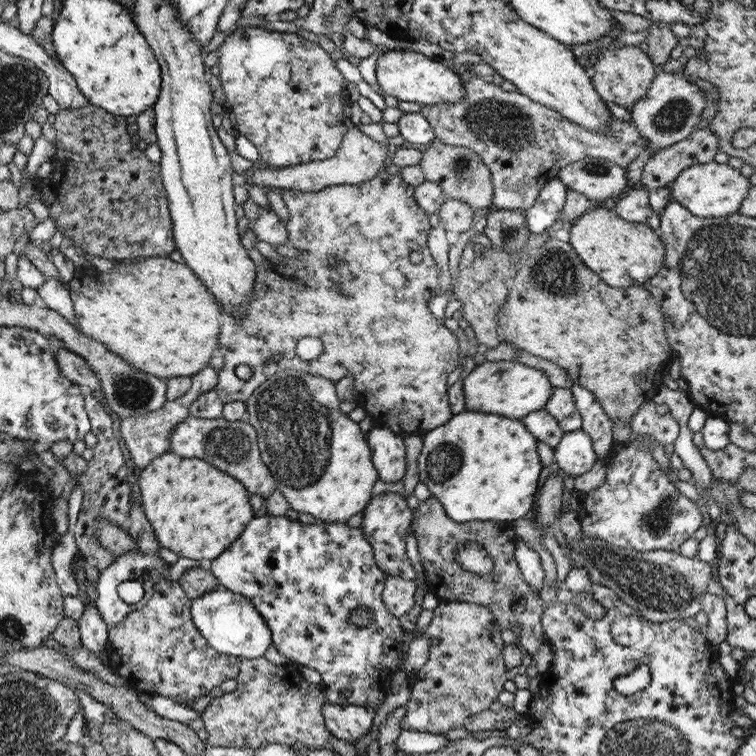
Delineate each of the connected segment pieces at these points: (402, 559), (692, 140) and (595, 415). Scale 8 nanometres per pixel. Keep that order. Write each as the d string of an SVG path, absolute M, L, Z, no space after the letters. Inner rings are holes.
M384 491L368 500L362 515L359 528L368 545L371 546L376 566L383 574L392 574L392 576L398 578L415 580L415 572L405 551L405 539L413 519L412 512L407 507L405 499L398 493Z
M709 128L691 131L687 138L650 156L638 185L646 190L669 186L685 168L712 162L718 152L717 144L719 137Z
M577 384L569 388L573 404L581 417L580 429L589 436L592 449L595 452L595 460L601 460L612 450L613 438L611 437L611 425L607 414L603 412L601 404L593 398L593 394Z

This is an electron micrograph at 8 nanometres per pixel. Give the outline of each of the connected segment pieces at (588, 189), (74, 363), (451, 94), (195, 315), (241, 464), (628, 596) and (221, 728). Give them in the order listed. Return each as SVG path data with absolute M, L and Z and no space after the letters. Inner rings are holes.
M585 156L578 162L571 162L556 172L556 177L566 189L579 192L589 199L588 209L593 209L596 203L607 197L619 198L619 195L625 191L628 186L625 170L618 165L612 164L610 161L602 160L602 158L593 158Z
M54 348L55 363L61 371L61 375L73 384L79 385L92 392L99 390L99 379L95 377L95 373L89 369L89 365L85 363L85 359L79 355L67 351L65 348Z
M389 50L376 60L375 78L381 92L397 101L413 102L419 106L456 104L464 98L464 86L459 75L443 62L429 59L409 50Z
M168 256L129 258L119 261L119 266L113 267L109 273L97 271L93 266L76 267L65 286L80 330L139 372L165 380L190 377L205 367L213 350L218 349L220 319L217 320L219 312L216 300L182 261L173 261Z
M188 415L177 423L169 433L169 452L188 459L207 461L229 476L237 478L249 492L259 494L263 500L275 490L275 482L267 468L260 461L257 448L257 434L245 419L229 421L219 416L216 419L192 417Z
M584 532L571 542L564 540L564 536L558 538L571 569L585 568L590 582L613 591L619 600L637 610L645 619L654 623L676 621L699 612L701 595L711 579L711 562L683 557L671 551L637 552L616 548L605 540L586 536Z
M260 657L257 659L240 659L237 676L234 678L236 688L224 693L221 697L211 698L200 713L200 719L206 732L205 744L211 747L257 749L271 743L289 745L301 744L308 749L319 749L328 746L331 736L325 728L321 707L326 702L320 685L305 682L301 677L292 675L285 667L275 665Z

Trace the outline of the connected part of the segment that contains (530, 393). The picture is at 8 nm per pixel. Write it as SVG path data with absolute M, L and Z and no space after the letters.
M484 361L475 365L463 379L461 388L464 410L519 420L529 412L544 408L552 390L547 376L541 370L515 361Z

